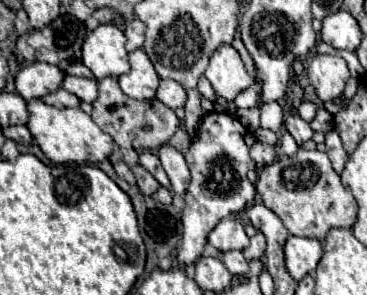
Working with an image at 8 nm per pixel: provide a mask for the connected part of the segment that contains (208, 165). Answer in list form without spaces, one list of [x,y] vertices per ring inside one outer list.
[[[210,112],[202,118],[198,136],[192,140],[190,150],[186,152],[186,162],[192,174],[188,190],[184,194],[184,210],[182,210],[182,244],[178,248],[178,264],[190,266],[194,264],[206,246],[206,238],[210,230],[228,214],[244,210],[256,196],[254,184],[246,178],[246,172],[252,170],[256,164],[248,156],[254,144],[254,134],[248,132],[236,116],[226,112]]]

